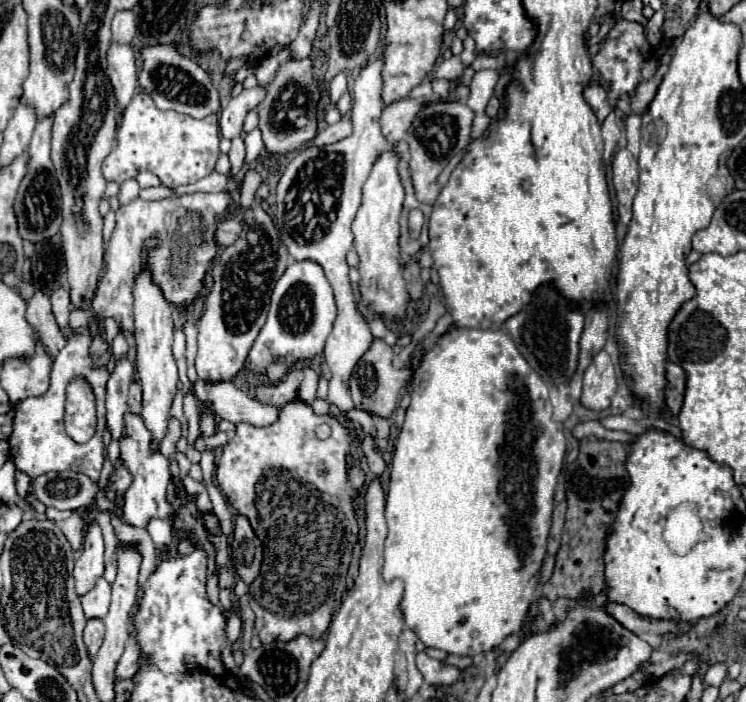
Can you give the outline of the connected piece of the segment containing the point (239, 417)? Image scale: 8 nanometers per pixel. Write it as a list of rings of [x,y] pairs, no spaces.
[[[194,382],[194,396],[218,418],[240,424],[248,422],[252,426],[268,426],[276,420],[276,408],[260,404],[248,398],[234,382]]]

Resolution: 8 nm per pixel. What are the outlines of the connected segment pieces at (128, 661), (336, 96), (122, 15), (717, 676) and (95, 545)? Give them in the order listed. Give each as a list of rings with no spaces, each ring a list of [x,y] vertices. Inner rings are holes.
[[[128,640],[126,650],[124,650],[124,654],[122,654],[122,658],[118,660],[118,666],[116,666],[116,682],[132,678],[136,674],[136,670],[140,668],[140,664],[142,664],[142,658],[140,658],[138,644]]]
[[[340,72],[332,82],[330,82],[330,102],[336,104],[340,100],[340,96],[348,90],[348,84],[346,84],[346,74]]]
[[[120,10],[112,22],[112,42],[130,44],[137,32],[136,16],[132,10]]]
[[[716,662],[710,666],[710,670],[704,676],[704,686],[718,686],[728,676],[728,666],[724,662]]]
[[[90,524],[84,536],[82,556],[76,560],[74,580],[76,580],[76,594],[82,596],[90,592],[98,578],[104,574],[104,540],[98,524]]]

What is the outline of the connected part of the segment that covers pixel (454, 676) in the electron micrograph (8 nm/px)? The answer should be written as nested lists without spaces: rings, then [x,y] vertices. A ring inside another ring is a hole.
[[[420,652],[416,656],[416,666],[418,666],[420,674],[424,676],[424,682],[430,686],[452,686],[460,678],[458,668],[448,666],[444,662],[438,662],[438,660],[426,656],[426,652]]]

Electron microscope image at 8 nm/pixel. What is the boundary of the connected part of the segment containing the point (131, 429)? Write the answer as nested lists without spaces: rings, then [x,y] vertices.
[[[128,412],[124,418],[124,430],[120,438],[120,458],[132,474],[132,484],[124,492],[124,520],[136,528],[146,528],[150,518],[168,518],[172,514],[172,506],[166,502],[170,464],[160,452],[152,454],[148,450],[148,444],[150,444],[150,432],[146,430],[142,418],[138,414]]]

